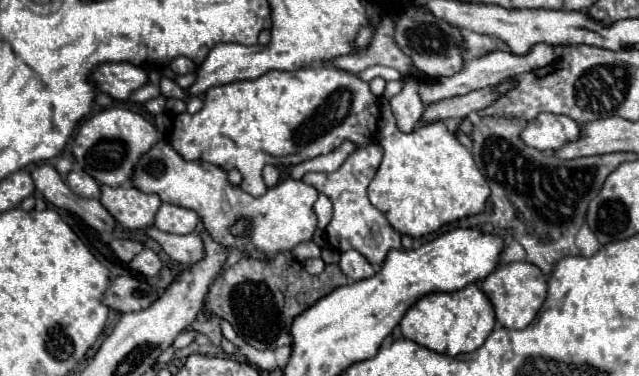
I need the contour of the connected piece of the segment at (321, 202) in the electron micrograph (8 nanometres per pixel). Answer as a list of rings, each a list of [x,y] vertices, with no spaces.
[[[319,195],[319,199],[315,201],[315,205],[313,205],[313,211],[315,211],[315,215],[317,215],[317,227],[319,229],[325,229],[327,227],[327,223],[331,221],[331,215],[333,215],[333,207],[331,207],[331,201],[325,197],[325,195]]]

